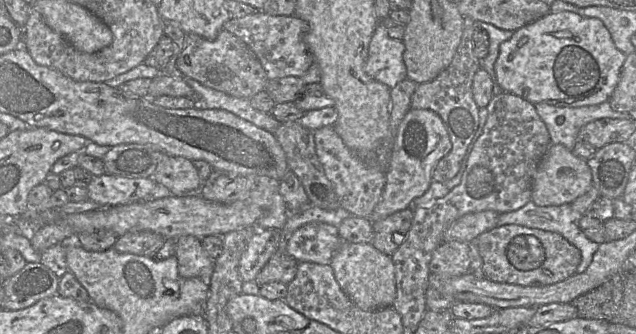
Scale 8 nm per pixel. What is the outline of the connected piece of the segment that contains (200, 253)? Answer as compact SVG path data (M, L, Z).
M182 236L174 243L178 274L183 278L199 278L209 285L214 261L202 249L200 240L194 236Z

